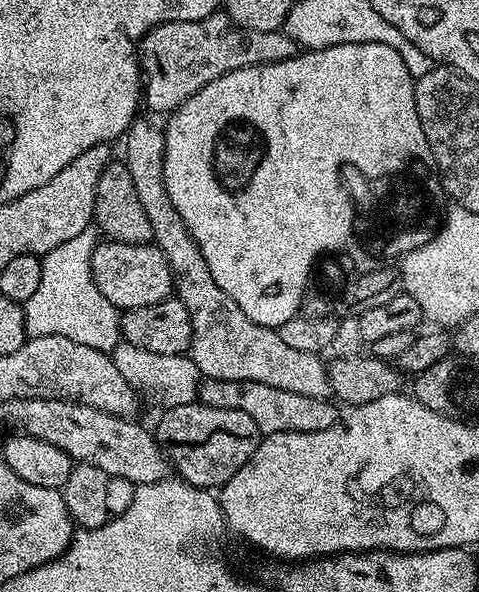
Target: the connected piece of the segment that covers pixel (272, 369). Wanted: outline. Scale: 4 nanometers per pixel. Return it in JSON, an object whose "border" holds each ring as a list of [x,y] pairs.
{"border":[[[137,119],[124,134],[122,144],[124,144],[122,164],[130,171],[130,179],[134,179],[134,187],[138,191],[138,199],[141,201],[147,217],[150,218],[152,241],[162,251],[162,255],[166,255],[166,263],[172,272],[175,296],[184,304],[186,311],[190,311],[192,320],[190,356],[198,365],[202,377],[204,379],[213,377],[219,381],[267,383],[270,387],[282,387],[282,391],[294,391],[297,395],[310,395],[313,399],[331,398],[333,392],[328,378],[328,366],[321,354],[294,351],[294,347],[288,346],[282,340],[279,331],[254,323],[254,319],[250,319],[250,315],[246,315],[246,311],[242,311],[242,307],[238,307],[238,303],[234,303],[234,299],[230,299],[230,295],[226,295],[226,291],[222,291],[222,287],[218,287],[218,283],[214,283],[214,275],[210,275],[210,267],[206,267],[206,259],[202,259],[202,251],[198,247],[198,243],[194,243],[186,223],[182,223],[182,215],[178,215],[178,211],[166,191],[166,179],[164,178],[166,143],[164,142],[163,128],[155,129],[154,126],[147,125],[143,119]]]}

